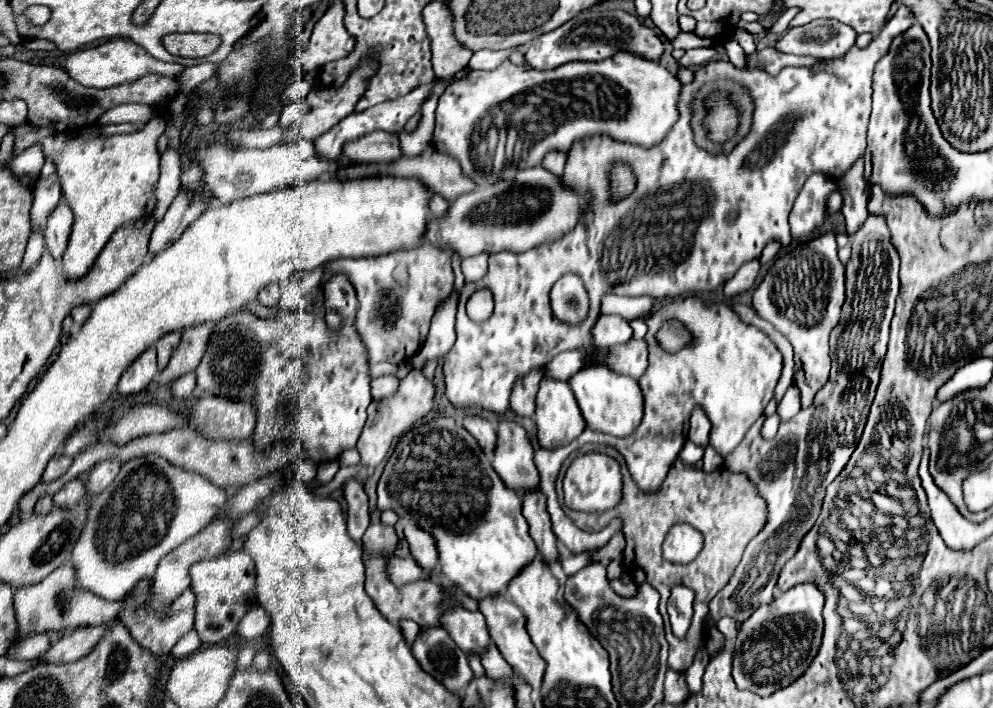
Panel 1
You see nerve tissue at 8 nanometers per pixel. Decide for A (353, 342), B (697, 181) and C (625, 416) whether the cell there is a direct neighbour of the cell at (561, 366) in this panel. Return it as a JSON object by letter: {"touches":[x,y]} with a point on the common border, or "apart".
{"A":"apart","B":{"touches":[569,349]},"C":{"touches":[575,372]}}

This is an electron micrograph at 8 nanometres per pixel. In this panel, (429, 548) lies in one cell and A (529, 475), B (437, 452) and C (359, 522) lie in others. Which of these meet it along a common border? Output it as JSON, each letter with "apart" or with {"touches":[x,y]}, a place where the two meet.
{"A":"apart","B":{"touches":[430,534]},"C":"apart"}

